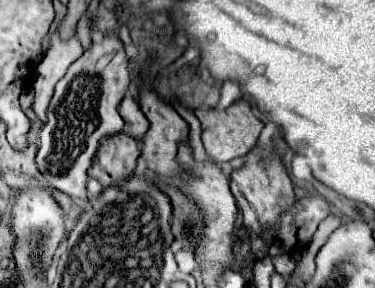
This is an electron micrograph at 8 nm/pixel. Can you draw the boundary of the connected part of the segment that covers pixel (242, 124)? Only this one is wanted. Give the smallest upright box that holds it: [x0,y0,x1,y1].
[194,100,264,162]

